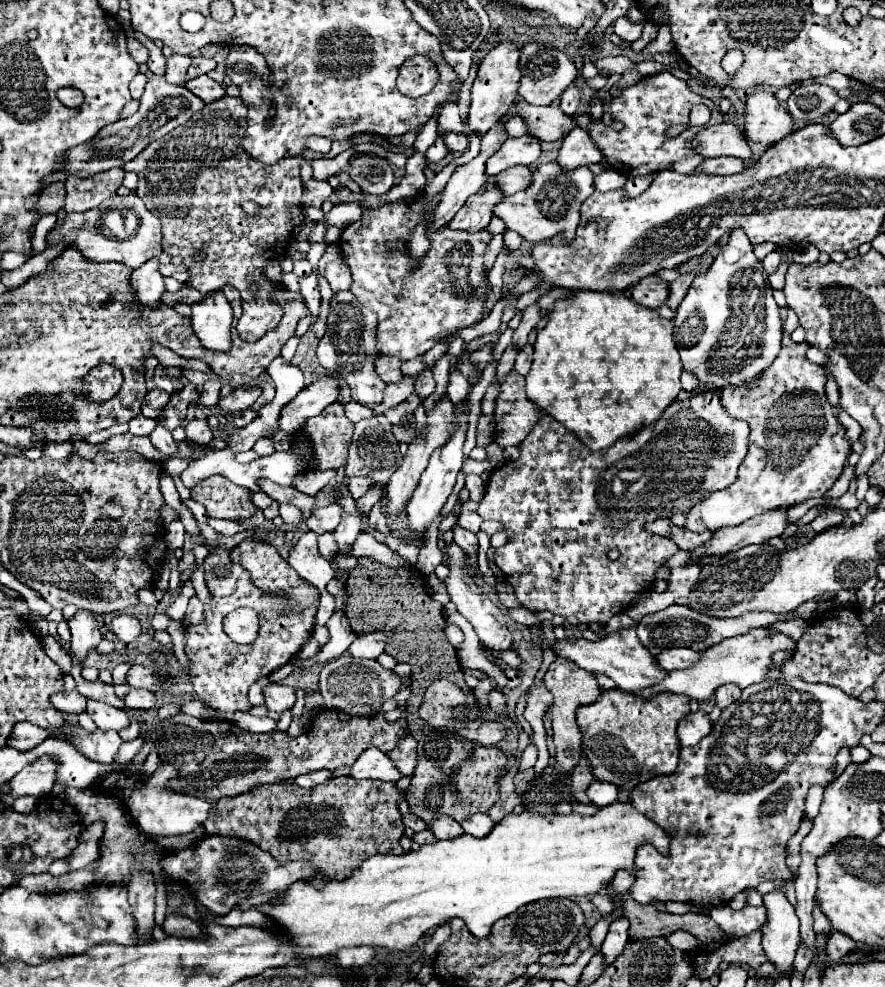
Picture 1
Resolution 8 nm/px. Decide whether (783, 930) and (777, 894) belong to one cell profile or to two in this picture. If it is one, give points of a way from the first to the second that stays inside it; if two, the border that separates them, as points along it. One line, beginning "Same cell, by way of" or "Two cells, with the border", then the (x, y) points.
Same cell, by way of (777, 912)

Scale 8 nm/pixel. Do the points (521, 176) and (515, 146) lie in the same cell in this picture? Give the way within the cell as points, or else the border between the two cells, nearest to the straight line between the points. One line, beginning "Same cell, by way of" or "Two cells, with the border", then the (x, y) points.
Two cells, with the border (493, 178), (496, 175), (498, 175), (498, 173), (504, 172), (506, 169), (517, 167), (518, 165), (533, 168)

